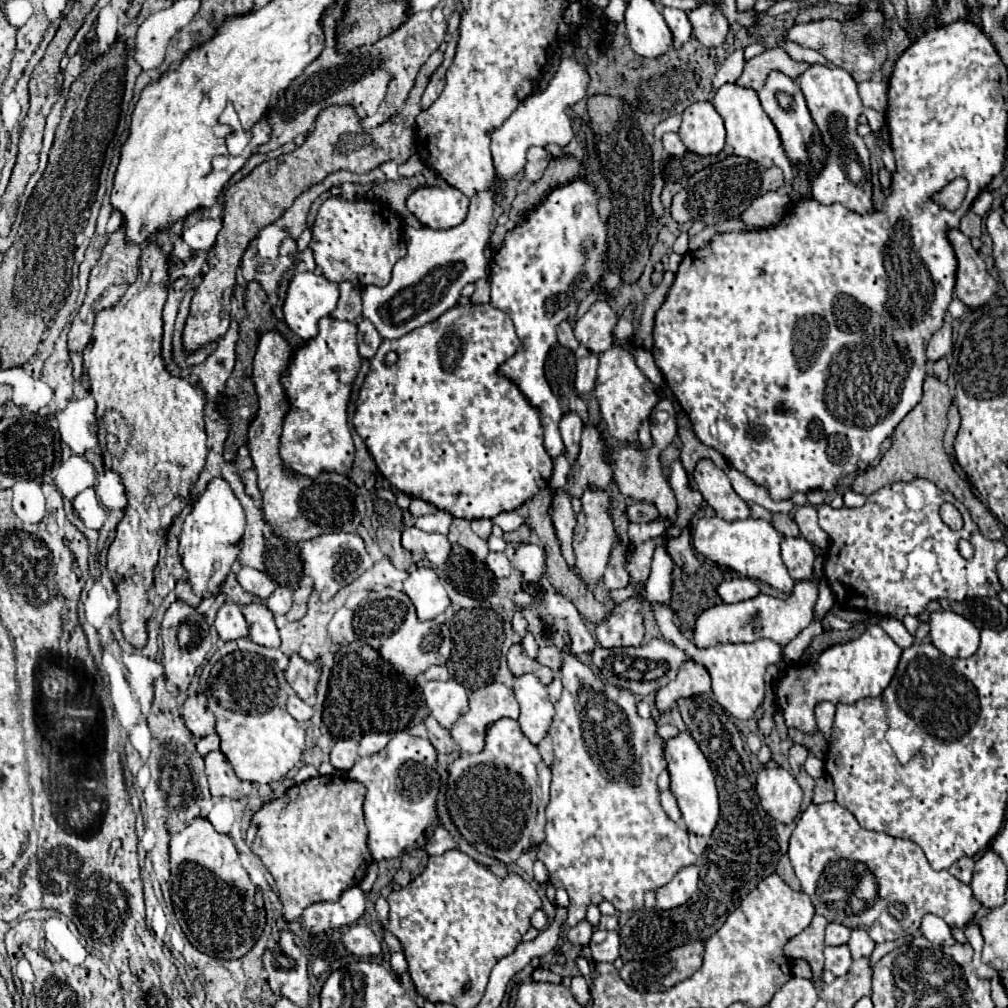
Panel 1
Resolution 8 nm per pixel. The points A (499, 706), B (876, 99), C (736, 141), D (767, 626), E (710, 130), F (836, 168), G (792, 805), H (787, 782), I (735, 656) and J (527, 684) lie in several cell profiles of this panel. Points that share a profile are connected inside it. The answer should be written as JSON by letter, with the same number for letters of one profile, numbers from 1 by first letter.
{"A":1,"B":2,"C":3,"D":4,"E":5,"F":6,"G":7,"H":7,"I":8,"J":9}

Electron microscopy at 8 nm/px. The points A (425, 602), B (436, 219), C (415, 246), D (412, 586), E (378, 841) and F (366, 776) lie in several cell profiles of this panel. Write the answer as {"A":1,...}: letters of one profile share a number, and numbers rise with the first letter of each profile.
{"A":1,"B":2,"C":3,"D":1,"E":4,"F":4}

